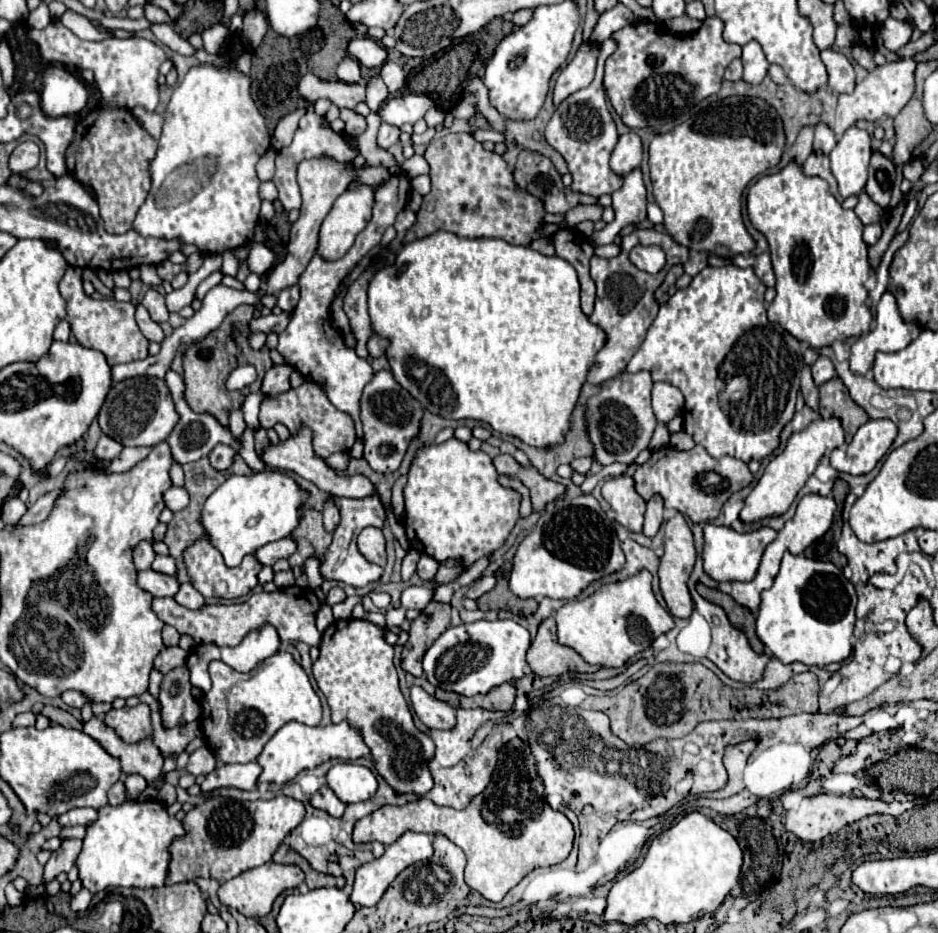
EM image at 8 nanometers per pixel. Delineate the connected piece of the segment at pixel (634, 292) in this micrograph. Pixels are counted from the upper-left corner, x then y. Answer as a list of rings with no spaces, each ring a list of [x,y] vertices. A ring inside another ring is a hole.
[[[631,232],[629,236],[623,238],[619,256],[611,258],[611,260],[597,258],[597,256],[591,258],[591,278],[597,284],[597,300],[595,300],[595,310],[589,316],[589,320],[607,332],[607,344],[603,346],[603,350],[599,350],[597,366],[593,366],[589,370],[587,382],[603,384],[607,380],[613,380],[615,376],[619,376],[625,370],[625,366],[629,364],[629,360],[633,358],[637,348],[641,346],[641,342],[647,334],[647,328],[659,310],[659,302],[655,300],[655,290],[661,288],[665,274],[671,266],[685,264],[687,256],[689,256],[689,250],[685,246],[681,246],[669,238],[669,244],[665,246],[665,254],[667,254],[665,268],[659,274],[647,274],[629,262],[629,252],[637,244],[639,244],[637,232]]]

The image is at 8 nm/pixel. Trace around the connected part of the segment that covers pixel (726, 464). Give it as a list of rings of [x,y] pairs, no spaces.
[[[673,446],[661,448],[651,452],[651,460],[637,466],[633,474],[635,490],[645,502],[649,502],[653,494],[659,494],[665,500],[665,508],[673,508],[685,514],[693,524],[715,520],[727,498],[749,486],[753,478],[755,474],[747,468],[745,462],[739,462],[731,456],[711,458],[703,446],[695,446],[693,450],[685,452],[675,450]]]

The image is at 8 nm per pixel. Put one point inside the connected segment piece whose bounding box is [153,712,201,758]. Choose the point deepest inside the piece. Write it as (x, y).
(170, 742)

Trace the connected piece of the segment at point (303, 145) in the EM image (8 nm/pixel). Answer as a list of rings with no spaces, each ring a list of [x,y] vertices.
[[[307,112],[299,120],[299,128],[295,130],[293,142],[287,148],[277,152],[277,170],[275,170],[273,182],[275,182],[277,190],[279,190],[279,200],[281,200],[285,210],[301,206],[301,194],[299,194],[299,186],[297,186],[297,180],[295,180],[297,164],[301,160],[305,160],[305,158],[319,158],[319,156],[329,156],[329,158],[337,160],[339,164],[349,164],[349,162],[355,160],[357,150],[349,144],[349,140],[345,136],[341,136],[333,128],[325,126],[323,124],[323,116],[317,116],[315,112]]]

